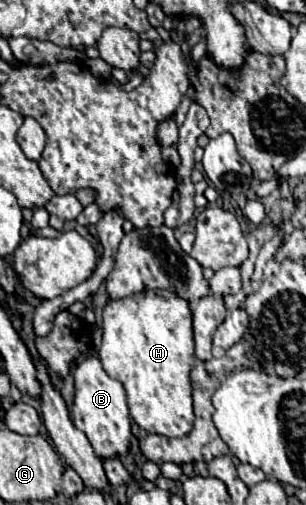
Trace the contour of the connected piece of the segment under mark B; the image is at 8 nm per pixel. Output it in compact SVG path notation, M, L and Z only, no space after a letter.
M94 355L80 359L72 375L74 375L74 385L76 385L76 397L74 397L74 407L72 407L74 425L88 437L94 453L100 459L124 455L132 439L132 423L130 423L124 387L120 385L120 381L106 375L106 371L100 365L100 359Z

